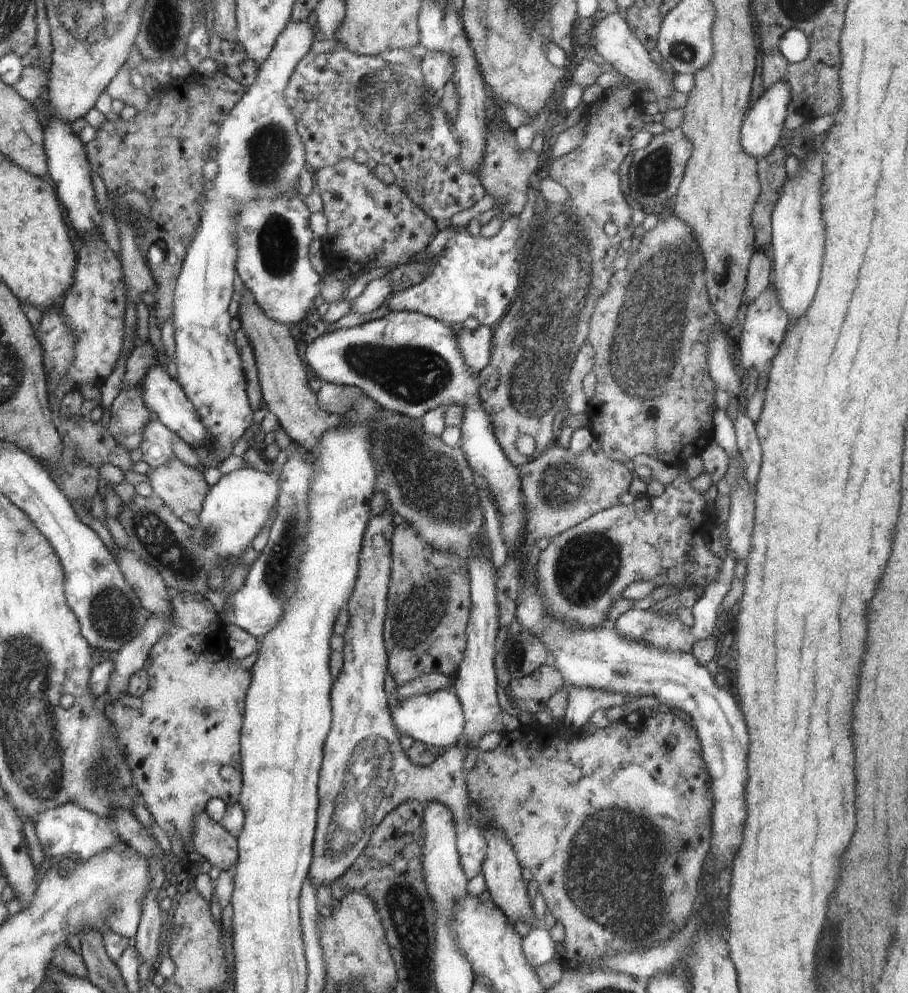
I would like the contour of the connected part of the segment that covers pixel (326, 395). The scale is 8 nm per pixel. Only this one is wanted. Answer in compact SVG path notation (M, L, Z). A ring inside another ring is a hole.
M324 382L317 392L318 406L330 414L345 415L348 410L354 408L356 398L362 396L362 390L348 385L340 386L334 383Z

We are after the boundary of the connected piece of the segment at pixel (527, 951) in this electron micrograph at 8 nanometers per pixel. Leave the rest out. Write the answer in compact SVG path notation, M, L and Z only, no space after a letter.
M539 925L532 926L522 938L522 952L532 968L548 964L560 954L559 945L552 940L549 930Z

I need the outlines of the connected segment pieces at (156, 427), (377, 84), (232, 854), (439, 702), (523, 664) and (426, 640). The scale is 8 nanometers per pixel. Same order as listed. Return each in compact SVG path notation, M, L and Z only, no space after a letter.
M153 415L146 423L144 438L141 442L140 450L142 460L150 466L156 468L170 462L174 456L174 434L166 428L156 415Z
M340 47L319 54L310 49L294 68L284 90L284 100L296 120L307 169L313 172L338 164L338 160L353 158L356 150L364 150L368 158L390 168L402 192L435 221L450 220L454 214L472 208L486 195L477 174L462 168L458 160L462 148L443 112L440 95L432 93L424 84L418 65L396 66L380 56L352 54Z
M206 811L194 818L192 832L193 848L212 866L218 866L222 872L235 873L239 859L237 838L208 816Z
M441 690L431 693L420 693L389 706L392 722L398 734L404 733L413 740L429 744L434 748L446 749L458 742L464 730L464 714L460 708L460 700L454 690Z
M517 619L508 624L503 650L508 664L507 670L512 679L532 674L548 658L548 650L542 640L532 636L532 632L526 632L526 628L522 628Z
M406 520L395 525L390 538L390 548L392 562L383 630L388 655L388 674L394 678L396 686L408 684L411 680L430 673L440 673L453 678L464 658L467 645L466 627L471 611L467 560L460 556L450 556L450 552L438 552L436 548L431 548Z

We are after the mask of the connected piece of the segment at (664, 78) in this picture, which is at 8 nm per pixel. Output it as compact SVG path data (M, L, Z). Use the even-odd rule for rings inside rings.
M610 13L600 15L595 21L590 31L591 42L588 48L592 50L596 58L610 63L614 68L613 71L623 74L627 80L635 83L644 82L647 89L656 96L659 111L665 113L670 96L675 90L672 83L675 74L669 76L662 70L660 64L656 64L656 62L651 60L649 50L642 46L640 40L636 40L636 36L630 30L630 26L628 26L623 14Z

